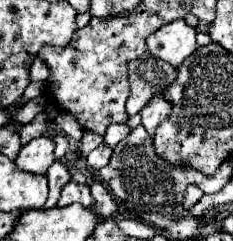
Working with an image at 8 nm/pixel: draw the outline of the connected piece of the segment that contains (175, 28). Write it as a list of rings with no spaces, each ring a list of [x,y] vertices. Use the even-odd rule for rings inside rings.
[[[183,19],[171,21],[147,37],[147,47],[155,57],[179,67],[197,49],[195,29]]]

